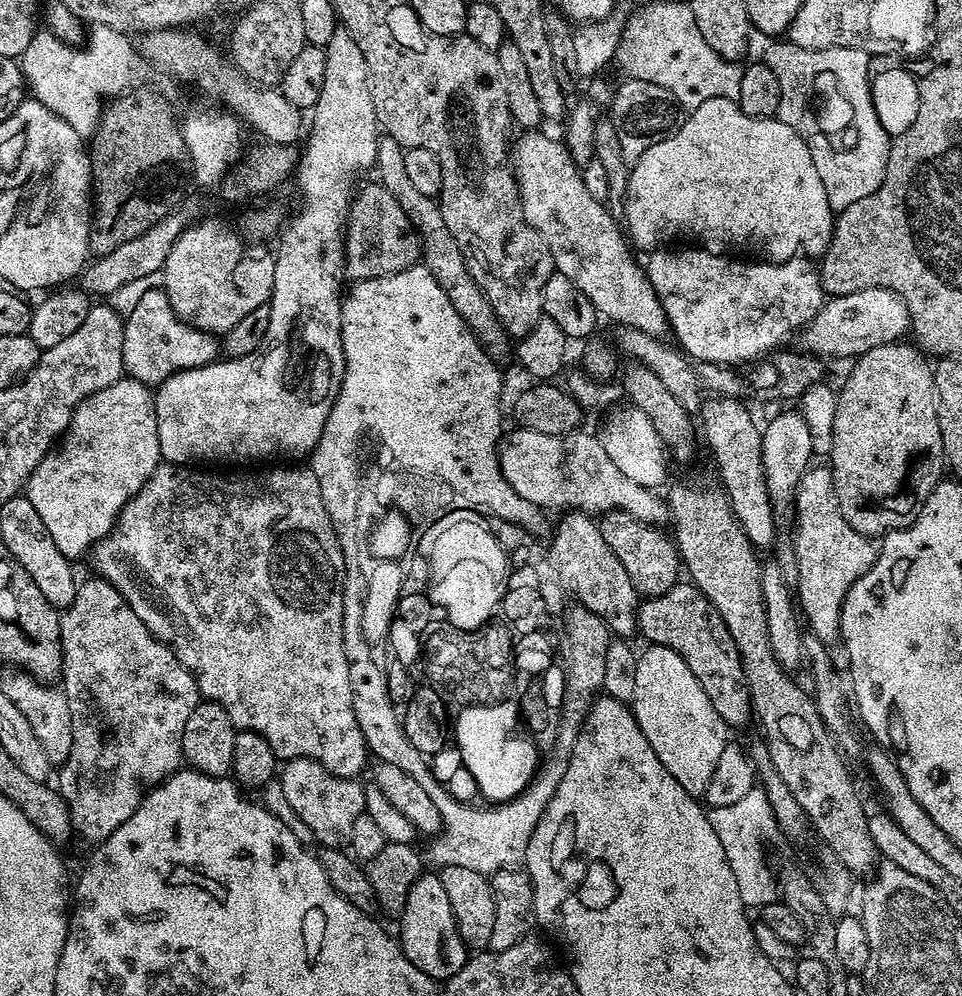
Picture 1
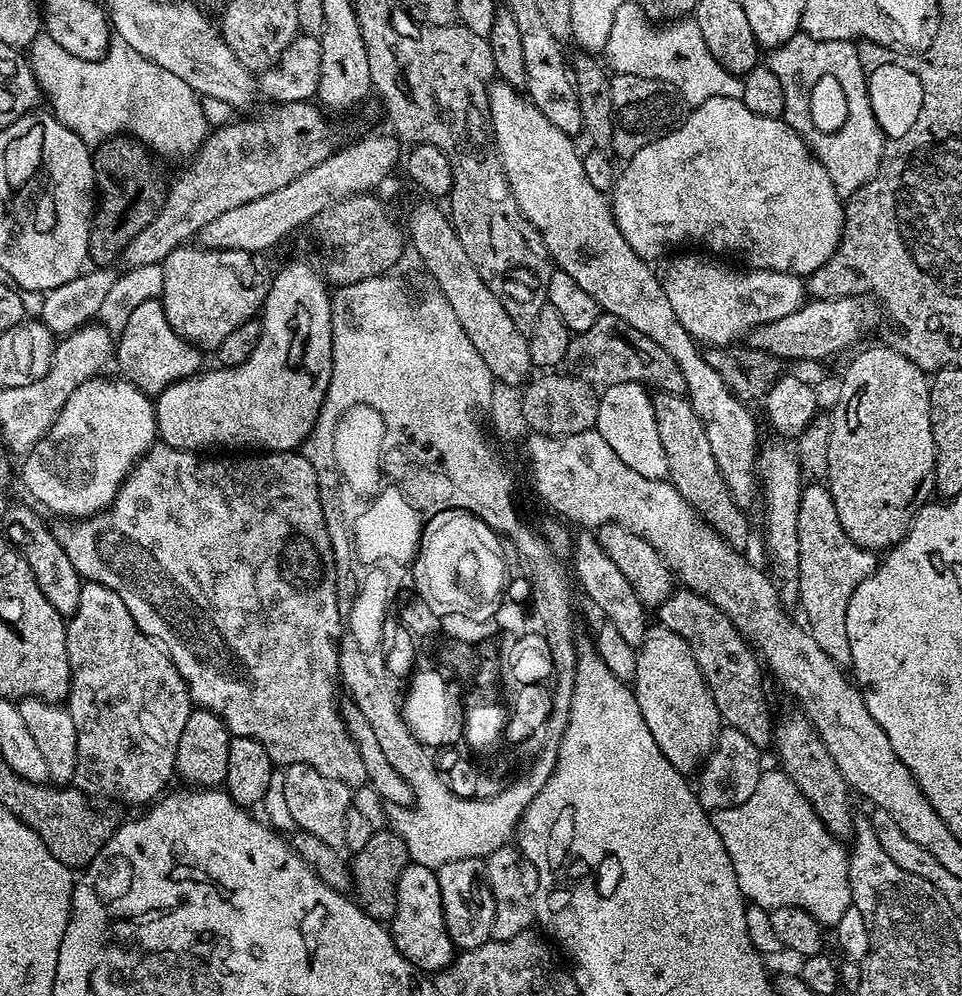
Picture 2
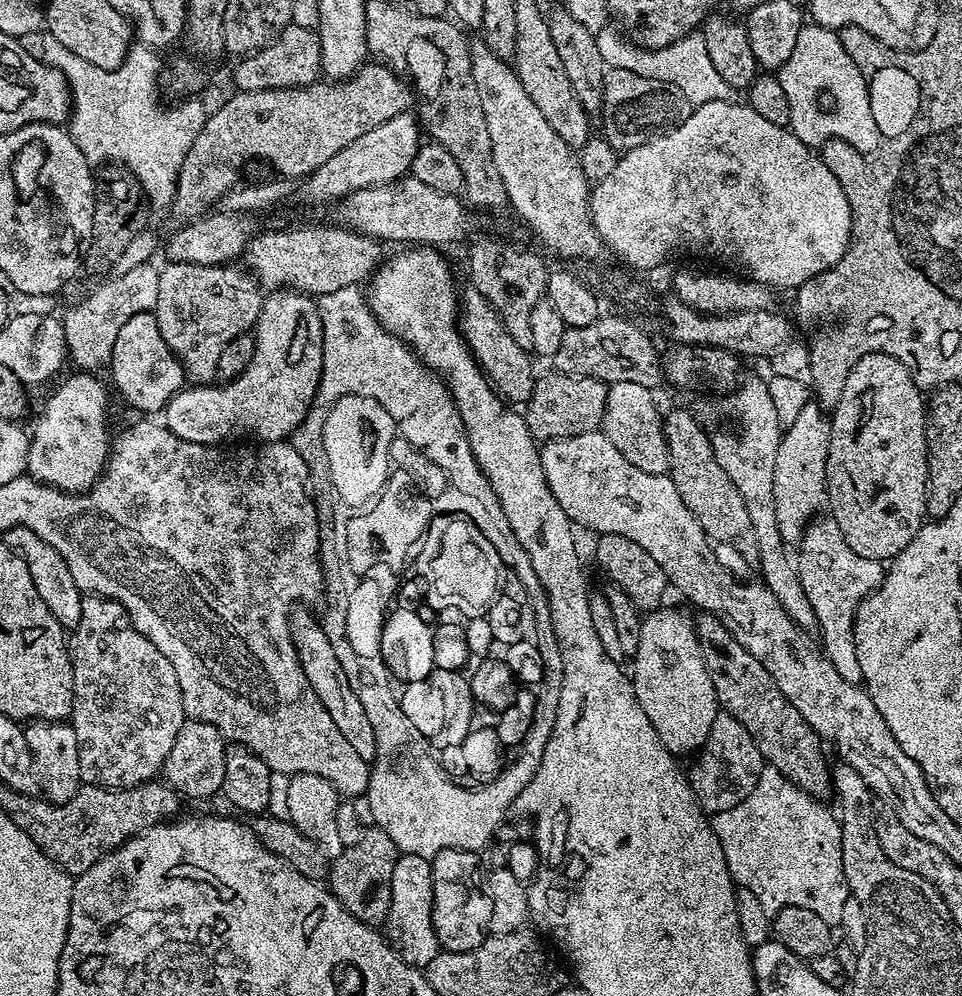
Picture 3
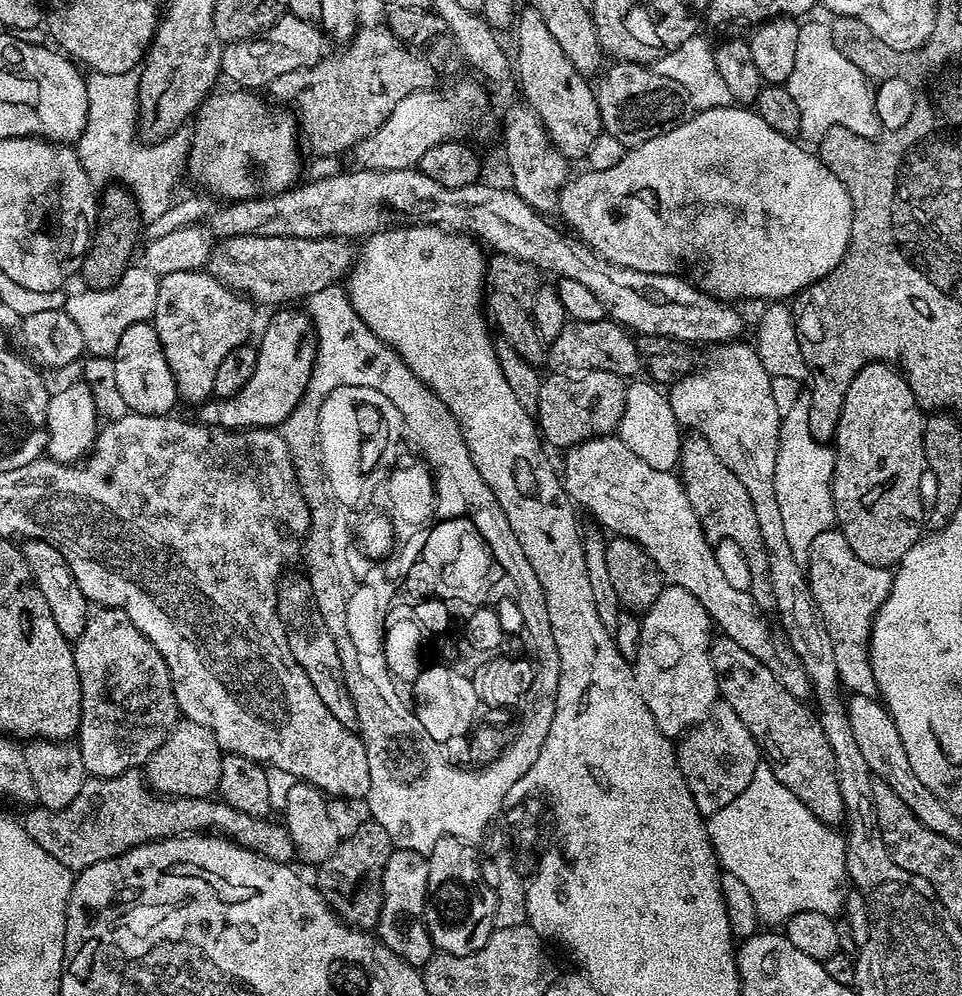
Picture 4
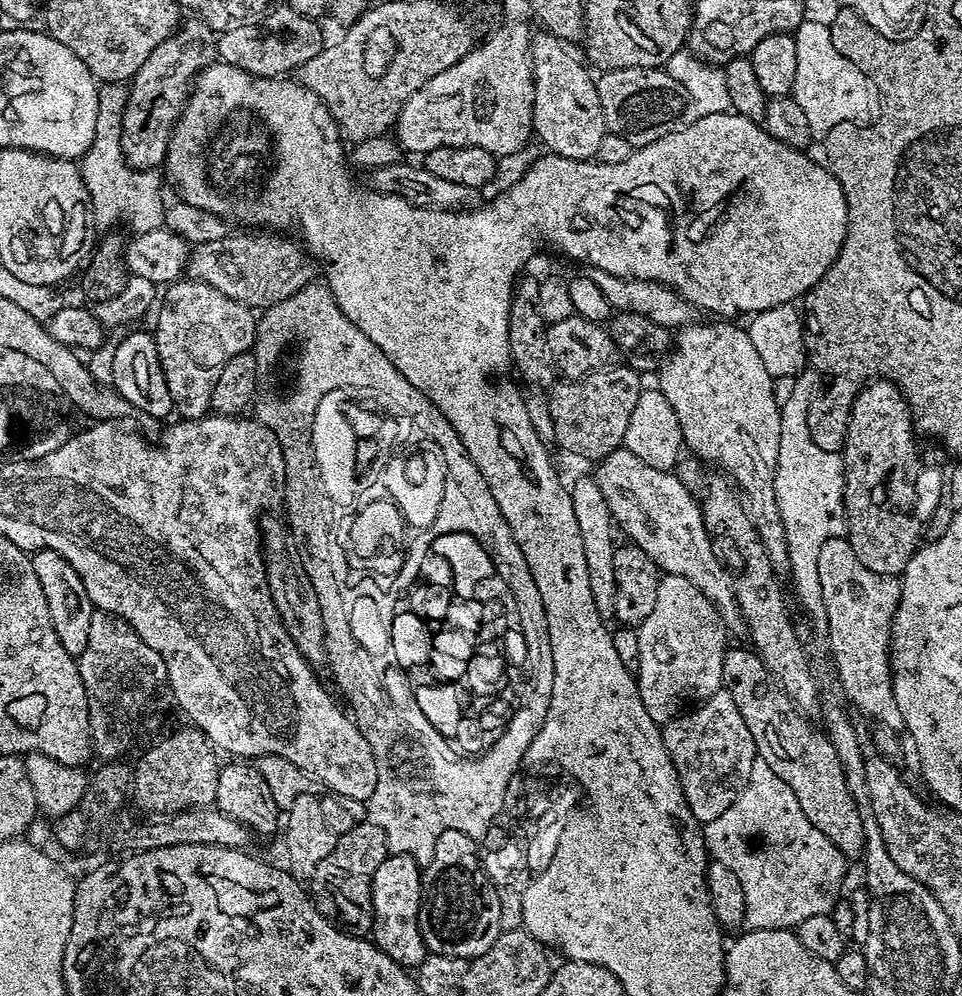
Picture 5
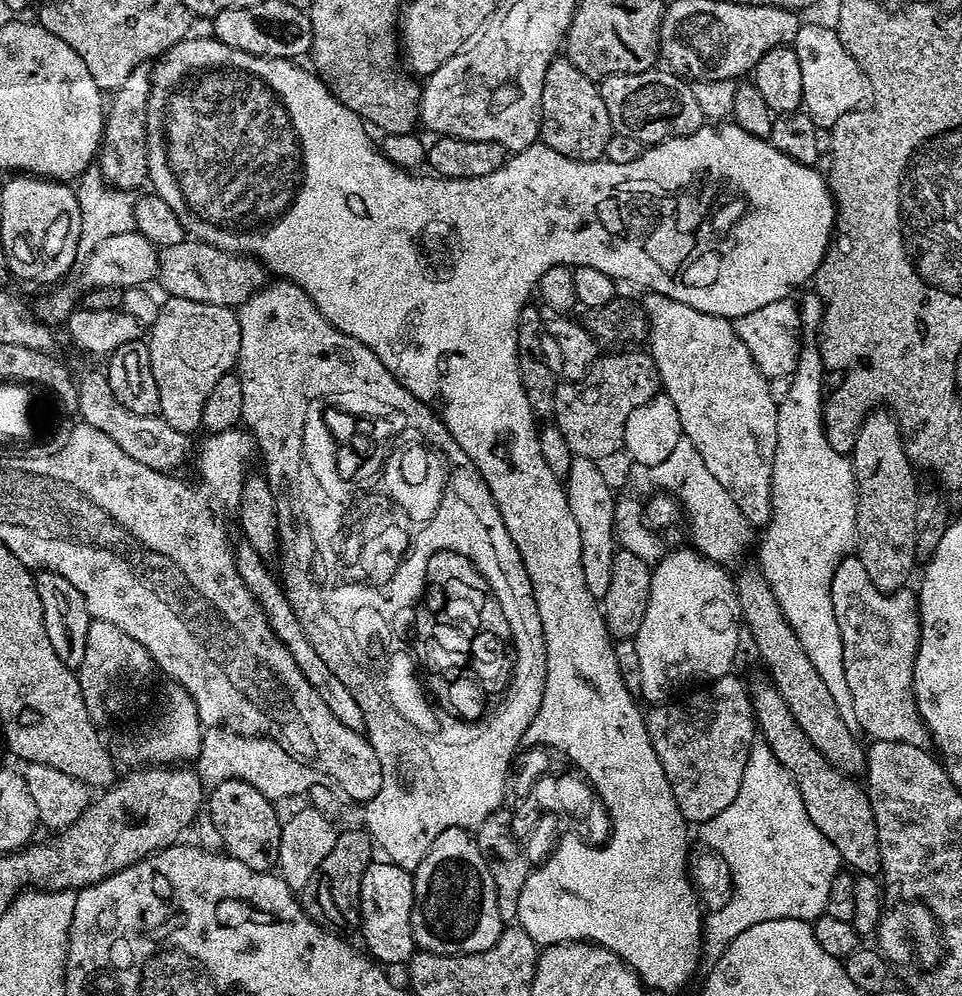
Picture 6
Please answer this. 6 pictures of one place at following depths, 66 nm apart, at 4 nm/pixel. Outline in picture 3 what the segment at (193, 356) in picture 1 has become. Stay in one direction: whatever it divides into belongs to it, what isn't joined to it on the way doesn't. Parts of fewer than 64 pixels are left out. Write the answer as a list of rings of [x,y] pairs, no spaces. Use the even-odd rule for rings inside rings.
[[[155,311],[144,312],[134,315],[130,318],[114,341],[112,361],[110,371],[112,370],[112,380],[116,383],[116,388],[120,391],[120,396],[132,408],[144,412],[140,414],[152,414],[148,412],[163,413],[165,406],[174,398],[174,394],[185,387],[186,377],[184,368],[180,365],[180,359],[177,358],[166,346],[166,338],[162,338],[162,330],[158,330]]]

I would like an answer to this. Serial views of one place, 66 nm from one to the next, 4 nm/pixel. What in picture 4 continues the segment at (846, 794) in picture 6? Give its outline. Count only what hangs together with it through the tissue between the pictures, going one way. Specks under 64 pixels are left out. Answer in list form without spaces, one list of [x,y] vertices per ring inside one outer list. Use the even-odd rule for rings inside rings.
[[[717,635],[712,642],[711,654],[712,665],[716,671],[716,686],[723,703],[728,704],[730,710],[734,710],[734,714],[738,714],[738,718],[742,718],[742,723],[755,738],[763,759],[768,767],[774,770],[778,782],[782,782],[782,786],[789,788],[794,794],[794,798],[798,798],[802,802],[802,806],[806,806],[806,810],[810,810],[810,814],[814,814],[814,818],[818,818],[823,824],[843,825],[846,813],[842,790],[838,788],[834,750],[830,750],[830,742],[822,730],[819,715],[811,707],[808,709],[809,705],[805,701],[794,698],[794,694],[790,694],[790,690],[786,690],[786,686],[782,686],[782,682],[778,682],[778,678],[774,678],[774,674],[765,664],[758,662],[758,658],[754,658],[754,654],[742,650],[742,646],[738,646],[738,642],[734,642],[729,636]]]

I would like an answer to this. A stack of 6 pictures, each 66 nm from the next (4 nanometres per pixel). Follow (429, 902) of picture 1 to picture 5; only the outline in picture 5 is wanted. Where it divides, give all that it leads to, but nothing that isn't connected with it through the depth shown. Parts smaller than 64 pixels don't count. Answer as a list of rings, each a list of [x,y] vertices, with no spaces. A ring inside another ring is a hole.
[[[389,854],[372,880],[373,926],[370,939],[394,962],[404,968],[415,970],[430,955],[424,945],[422,930],[418,926],[418,914],[422,902],[422,868],[414,858]]]

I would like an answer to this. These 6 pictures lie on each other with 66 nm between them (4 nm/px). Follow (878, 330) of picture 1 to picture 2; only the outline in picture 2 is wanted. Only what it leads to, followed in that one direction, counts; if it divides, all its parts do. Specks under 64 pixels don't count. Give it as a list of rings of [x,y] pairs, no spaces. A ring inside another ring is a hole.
[[[835,296],[832,300],[809,299],[794,314],[766,322],[750,334],[751,347],[776,356],[781,362],[827,361],[827,356],[856,344],[876,324],[877,305],[863,296]]]

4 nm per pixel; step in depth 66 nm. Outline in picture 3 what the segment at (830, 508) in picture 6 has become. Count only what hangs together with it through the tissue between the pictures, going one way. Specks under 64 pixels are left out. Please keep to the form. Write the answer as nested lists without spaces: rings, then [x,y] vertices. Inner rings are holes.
[[[809,400],[794,425],[783,431],[774,465],[774,499],[777,503],[778,530],[788,546],[799,545],[805,528],[817,515],[815,512],[825,507],[830,432],[831,421],[814,400]]]

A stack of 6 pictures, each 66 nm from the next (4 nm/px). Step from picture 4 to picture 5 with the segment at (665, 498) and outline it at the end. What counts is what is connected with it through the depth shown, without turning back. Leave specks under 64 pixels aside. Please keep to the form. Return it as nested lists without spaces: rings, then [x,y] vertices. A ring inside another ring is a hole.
[[[623,446],[615,448],[610,455],[605,456],[603,460],[599,461],[599,463],[595,465],[595,468],[594,479],[598,482],[598,486],[602,490],[602,498],[606,498],[606,506],[610,506],[610,514],[612,515],[615,527],[619,529],[621,533],[624,531],[625,534],[628,535],[625,537],[627,537],[631,543],[636,544],[642,550],[646,550],[646,554],[650,554],[650,558],[654,558],[654,562],[659,566],[661,573],[671,576],[682,576],[698,585],[707,596],[712,597],[712,602],[715,604],[716,609],[719,610],[720,616],[724,620],[724,627],[728,629],[729,633],[736,634],[736,632],[740,631],[743,633],[746,628],[744,618],[740,615],[740,607],[736,604],[736,594],[733,585],[730,583],[730,576],[724,573],[724,568],[720,565],[720,560],[716,557],[715,550],[712,549],[714,540],[708,531],[708,527],[704,524],[704,514],[701,505],[699,503],[696,505],[696,500],[692,497],[693,489],[689,487],[689,485],[682,483],[679,475],[677,475],[675,471],[650,466],[646,462],[642,462],[642,458],[638,458],[638,454],[634,454],[631,450]]]

